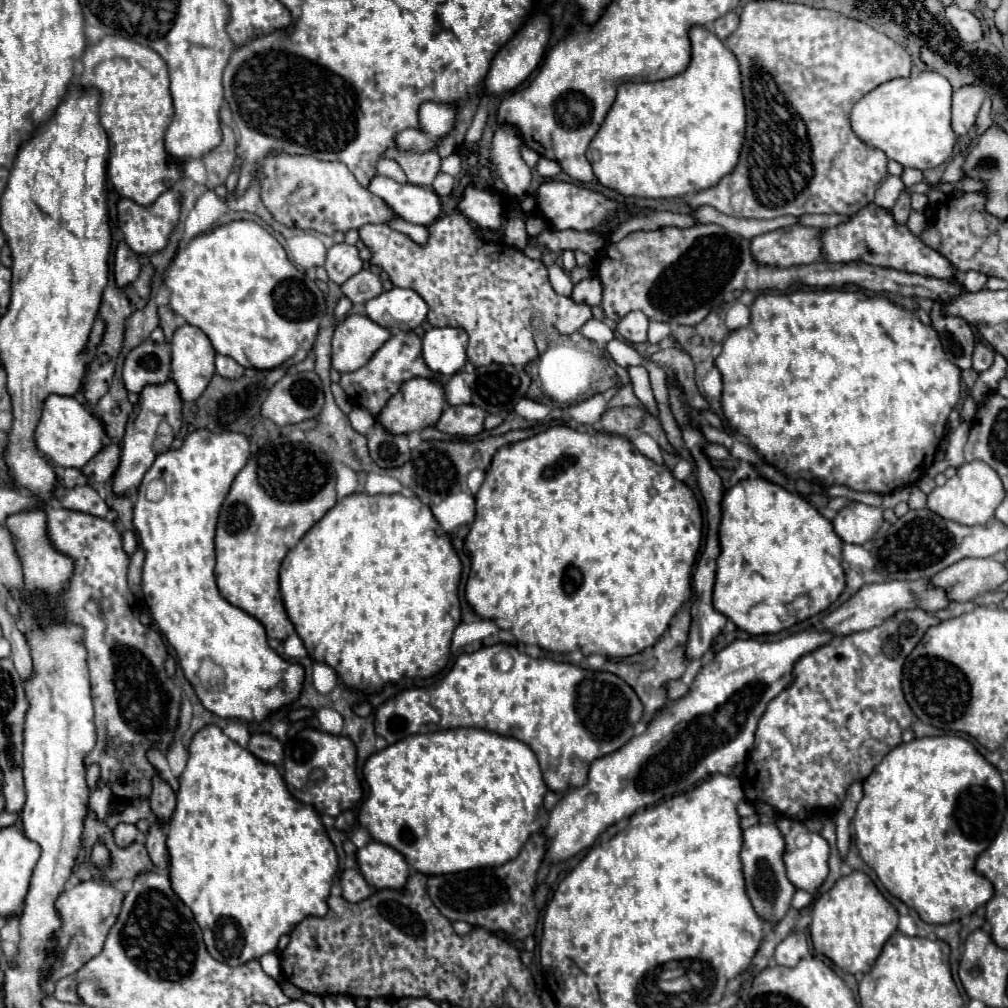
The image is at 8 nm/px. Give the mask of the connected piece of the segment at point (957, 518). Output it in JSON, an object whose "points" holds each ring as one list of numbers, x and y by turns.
{"points":[[981,461,965,463,957,469,957,475,947,479,943,487,935,487,927,495,927,509,937,513,943,519,961,523,961,525,983,525,987,523,1001,499,1005,497,1005,489,1001,487,1001,479,997,479,997,473]]}

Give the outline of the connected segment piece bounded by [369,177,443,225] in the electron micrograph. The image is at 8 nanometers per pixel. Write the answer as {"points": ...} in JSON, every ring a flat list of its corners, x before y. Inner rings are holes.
{"points":[[375,177,369,191,381,197,401,219,415,225,429,225,441,215,441,197,431,189,411,183,399,185,387,177]]}

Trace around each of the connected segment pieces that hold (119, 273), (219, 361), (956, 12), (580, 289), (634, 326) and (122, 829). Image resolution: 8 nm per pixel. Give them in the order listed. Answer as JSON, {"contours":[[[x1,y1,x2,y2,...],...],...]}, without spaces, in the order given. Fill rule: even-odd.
{"contours":[[[125,241,117,245,115,251,115,283,117,287,125,287,139,277,139,261,137,255,127,247]],[[225,355,215,357,215,369,217,369,217,375,227,377,227,379,237,379,245,371,237,361,233,361,231,357,225,357]],[[951,5,945,9,945,15,963,43,975,43,975,41,983,39,981,19,977,15,973,15,971,11,963,11,963,9]],[[587,277,587,279,579,281,573,287,571,299,575,303,585,303,589,307,599,305,601,303,601,283,597,283,597,277]],[[631,311,629,315,625,315,625,319,621,319,621,323,617,323,617,331,629,343,645,343,647,327,649,327,649,319,641,315,641,311]],[[119,823,115,829,113,829,113,839,117,843,117,847,129,847,135,839,137,839,137,827,135,825,129,825,129,823]]]}

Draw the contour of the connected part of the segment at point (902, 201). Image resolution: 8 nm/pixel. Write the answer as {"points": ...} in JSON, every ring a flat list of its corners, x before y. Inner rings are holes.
{"points":[[903,193,903,195,899,197,899,201,893,205,891,213,893,213,895,223,899,223,899,225,907,223,909,213,911,213,911,201,909,201,909,193]]}

